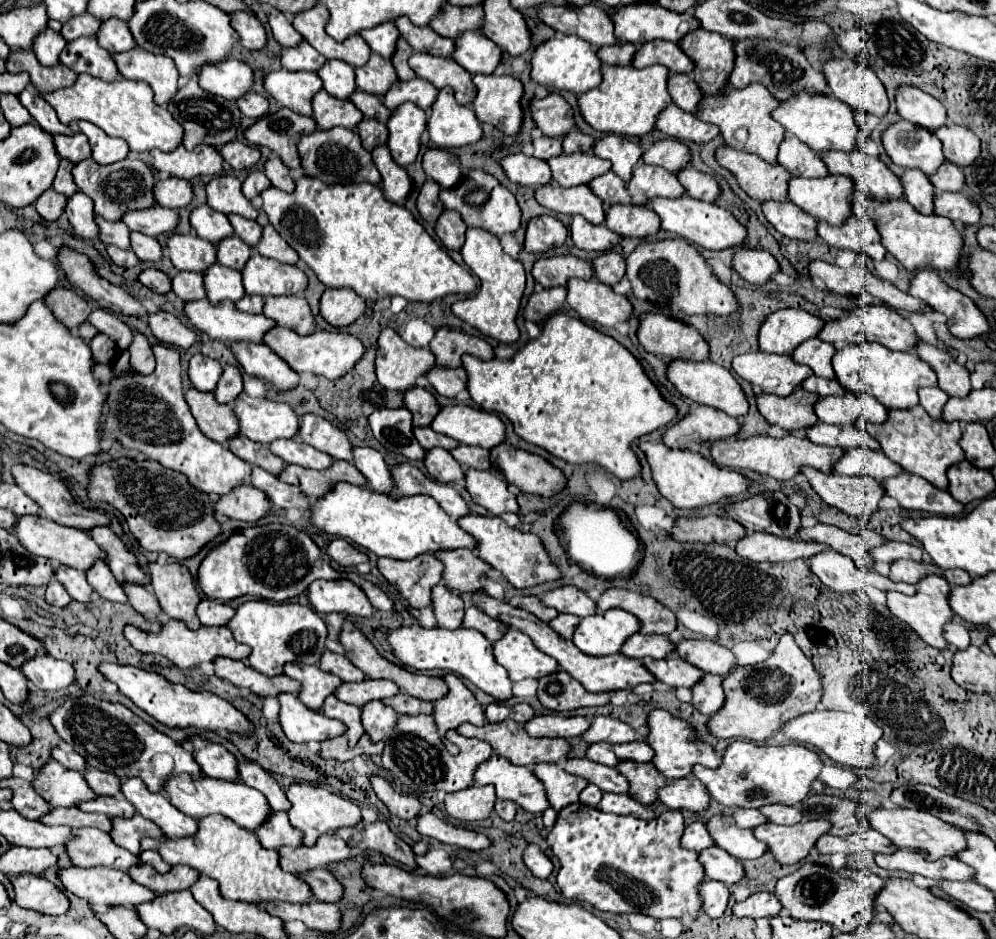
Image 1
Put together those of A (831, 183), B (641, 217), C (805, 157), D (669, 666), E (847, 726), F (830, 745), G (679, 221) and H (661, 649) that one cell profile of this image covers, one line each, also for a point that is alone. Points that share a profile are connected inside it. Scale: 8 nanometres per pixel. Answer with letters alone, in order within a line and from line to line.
A
B
C
D
E F
G
H

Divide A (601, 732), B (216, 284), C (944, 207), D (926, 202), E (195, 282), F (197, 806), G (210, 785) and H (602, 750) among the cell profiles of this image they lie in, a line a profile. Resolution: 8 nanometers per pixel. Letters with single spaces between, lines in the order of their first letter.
A
B
C
D
E
F G
H

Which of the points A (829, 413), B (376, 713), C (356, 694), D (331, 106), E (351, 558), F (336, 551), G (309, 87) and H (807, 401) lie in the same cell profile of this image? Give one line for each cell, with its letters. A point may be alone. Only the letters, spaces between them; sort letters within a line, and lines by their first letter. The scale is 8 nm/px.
A
B
C
D
E F
G
H

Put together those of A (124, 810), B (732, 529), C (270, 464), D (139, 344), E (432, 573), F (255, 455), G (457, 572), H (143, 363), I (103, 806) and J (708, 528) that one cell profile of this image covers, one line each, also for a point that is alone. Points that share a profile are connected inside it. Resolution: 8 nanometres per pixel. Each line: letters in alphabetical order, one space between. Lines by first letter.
A I
B J
C F
D H
E
G

